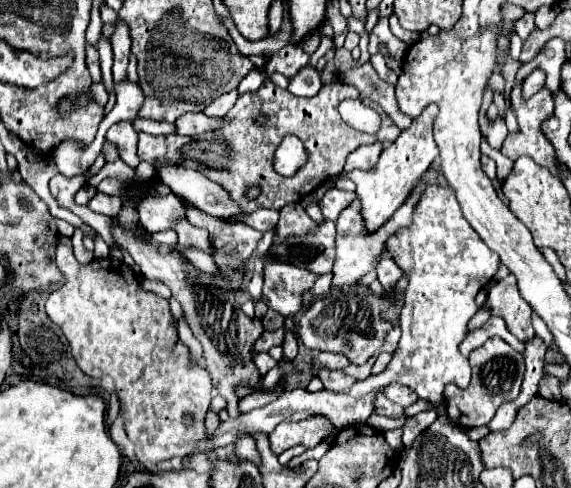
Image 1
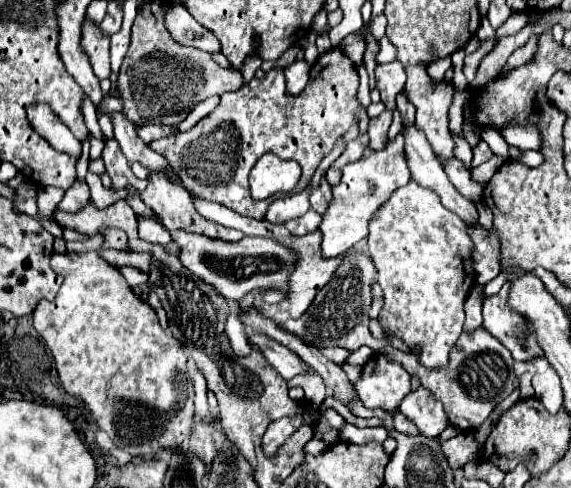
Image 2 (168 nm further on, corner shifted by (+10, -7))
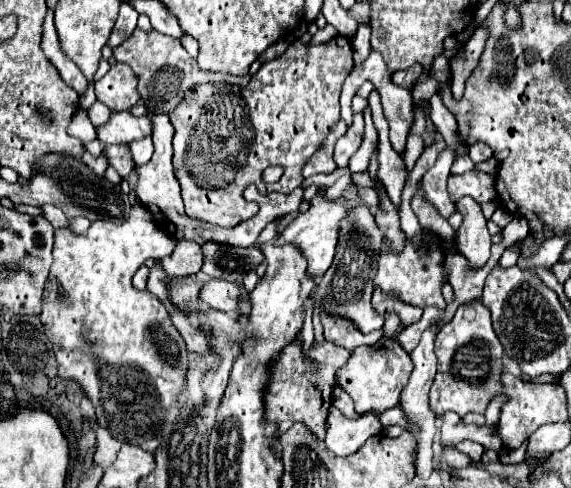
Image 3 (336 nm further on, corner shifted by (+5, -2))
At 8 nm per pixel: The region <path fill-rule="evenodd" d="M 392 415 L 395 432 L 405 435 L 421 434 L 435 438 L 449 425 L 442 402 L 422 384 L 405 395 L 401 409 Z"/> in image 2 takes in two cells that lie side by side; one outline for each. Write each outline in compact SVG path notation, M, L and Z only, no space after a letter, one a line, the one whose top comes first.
M422 384L405 395L401 409L425 437L439 437L449 425L442 402Z
M402 409L395 410L395 412L392 413L394 417L394 428L395 432L399 433L405 433L405 435L417 435L419 434L418 428L416 428L416 425L408 419L408 417L405 417L405 415L402 412Z

